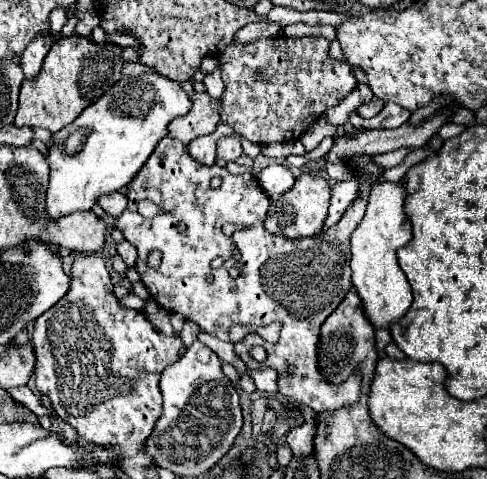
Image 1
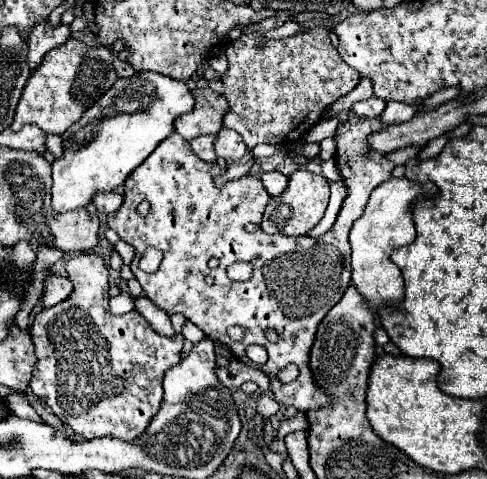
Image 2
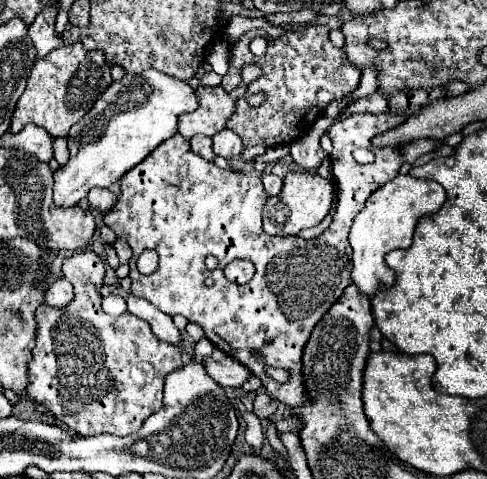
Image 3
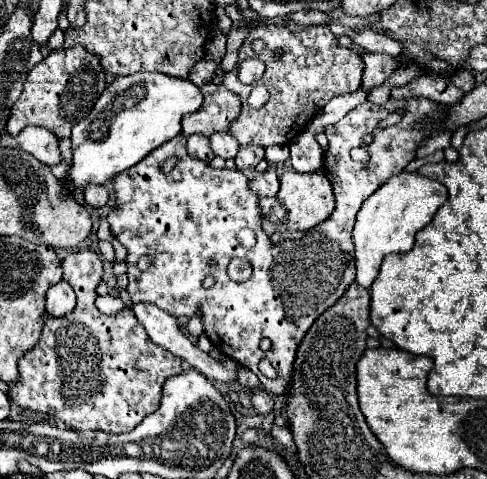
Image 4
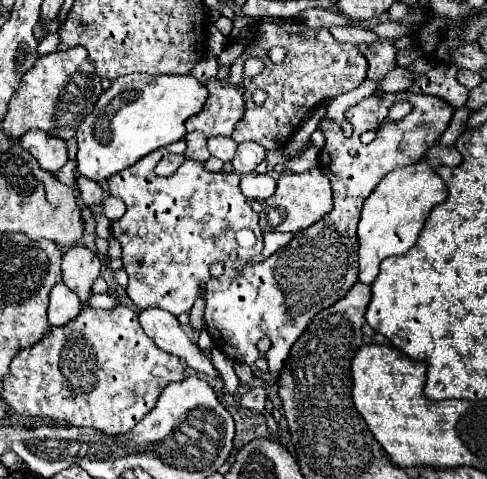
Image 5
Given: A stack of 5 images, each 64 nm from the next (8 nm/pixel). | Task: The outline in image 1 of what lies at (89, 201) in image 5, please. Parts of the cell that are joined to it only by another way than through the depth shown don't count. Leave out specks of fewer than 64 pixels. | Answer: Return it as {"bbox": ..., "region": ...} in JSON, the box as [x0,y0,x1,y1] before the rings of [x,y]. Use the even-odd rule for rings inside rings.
{"bbox":[100,192,128,216],"region":[[[112,192],[112,194],[106,194],[100,198],[100,206],[104,208],[106,214],[120,216],[128,206],[128,198],[122,192]]]}

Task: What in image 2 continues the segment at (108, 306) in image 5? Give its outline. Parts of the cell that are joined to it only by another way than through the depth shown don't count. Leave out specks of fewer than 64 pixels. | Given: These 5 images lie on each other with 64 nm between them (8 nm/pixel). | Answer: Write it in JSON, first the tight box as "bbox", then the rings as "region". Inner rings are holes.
{"bbox":[110,292,134,314],"region":[[[122,292],[120,296],[110,298],[110,310],[112,310],[114,314],[124,314],[124,312],[128,312],[128,310],[134,308],[132,302],[134,302],[134,298],[132,298],[128,292]]]}

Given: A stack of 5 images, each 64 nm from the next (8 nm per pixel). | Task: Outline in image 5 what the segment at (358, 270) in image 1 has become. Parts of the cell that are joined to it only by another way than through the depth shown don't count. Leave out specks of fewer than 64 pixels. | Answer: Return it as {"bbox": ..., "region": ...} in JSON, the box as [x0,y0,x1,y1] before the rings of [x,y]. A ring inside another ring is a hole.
{"bbox":[356,146,462,284],"region":[[[432,146],[426,154],[426,162],[392,170],[366,198],[362,214],[360,214],[360,222],[358,222],[358,232],[356,232],[358,244],[360,244],[358,246],[358,264],[360,264],[358,280],[362,284],[372,284],[376,280],[378,266],[384,258],[394,256],[394,254],[406,254],[414,246],[432,208],[446,200],[446,184],[440,180],[436,172],[432,172],[432,168],[438,164],[456,166],[460,160],[462,156],[454,146],[452,148]]]}

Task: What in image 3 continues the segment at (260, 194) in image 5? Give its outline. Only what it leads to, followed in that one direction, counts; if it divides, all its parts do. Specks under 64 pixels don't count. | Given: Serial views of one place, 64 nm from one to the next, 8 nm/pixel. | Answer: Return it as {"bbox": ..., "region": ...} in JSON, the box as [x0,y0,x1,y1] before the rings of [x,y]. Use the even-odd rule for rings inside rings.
{"bbox":[262,172,282,196],"region":[[[264,172],[262,174],[262,184],[264,184],[264,190],[270,196],[276,196],[282,190],[282,178],[276,176],[276,174],[272,174],[272,172]]]}

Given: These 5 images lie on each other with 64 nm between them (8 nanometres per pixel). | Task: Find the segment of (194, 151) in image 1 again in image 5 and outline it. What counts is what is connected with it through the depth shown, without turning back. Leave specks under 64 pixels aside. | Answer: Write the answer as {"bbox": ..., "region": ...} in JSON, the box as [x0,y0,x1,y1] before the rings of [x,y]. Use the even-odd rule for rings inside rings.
{"bbox":[186,132,210,162],"region":[[[190,132],[186,134],[186,158],[192,158],[192,160],[200,160],[200,162],[206,162],[210,158],[210,152],[208,152],[208,146],[206,146],[206,136],[202,132]]]}

